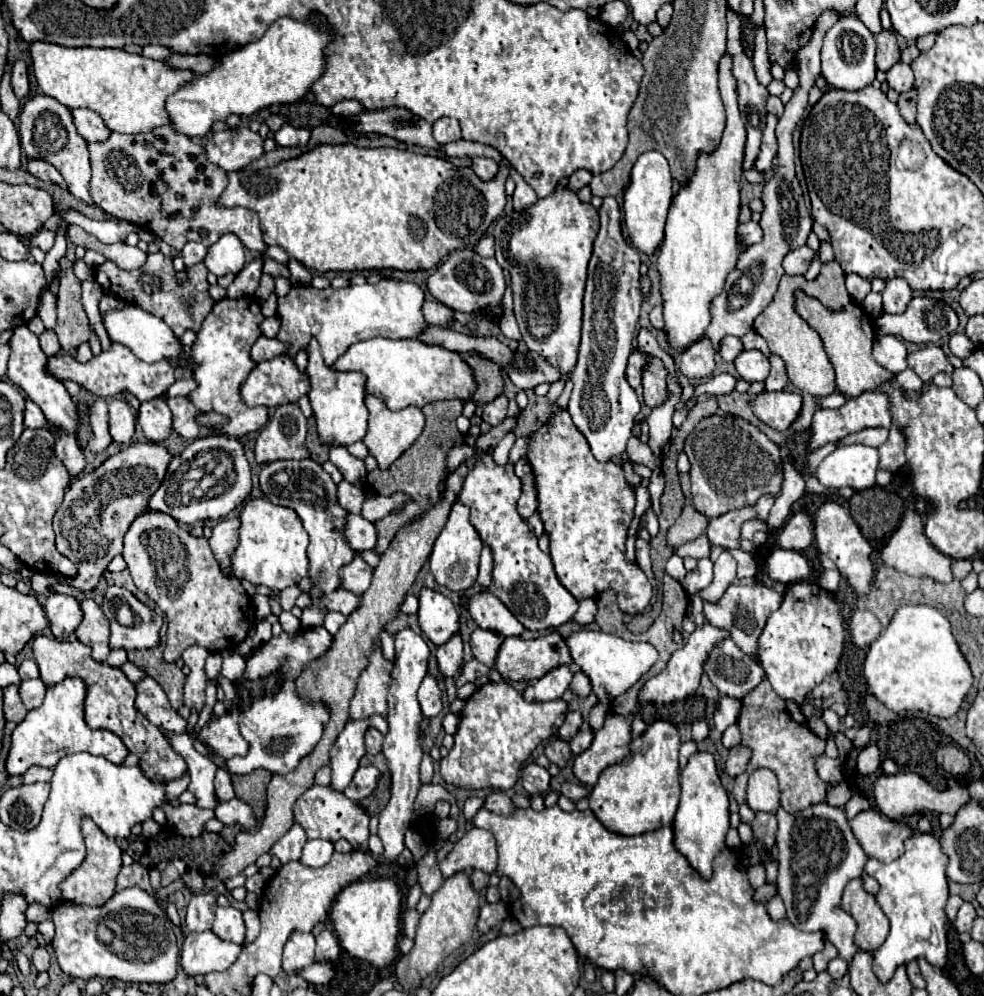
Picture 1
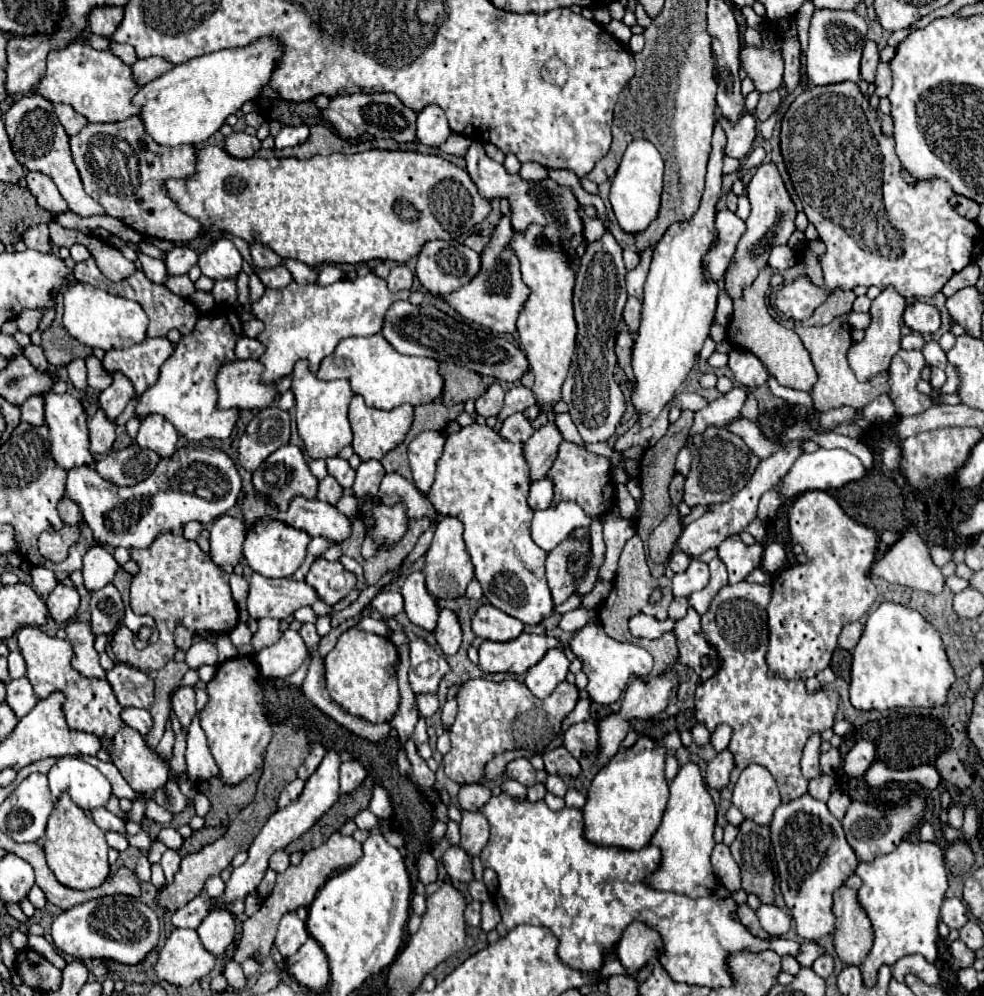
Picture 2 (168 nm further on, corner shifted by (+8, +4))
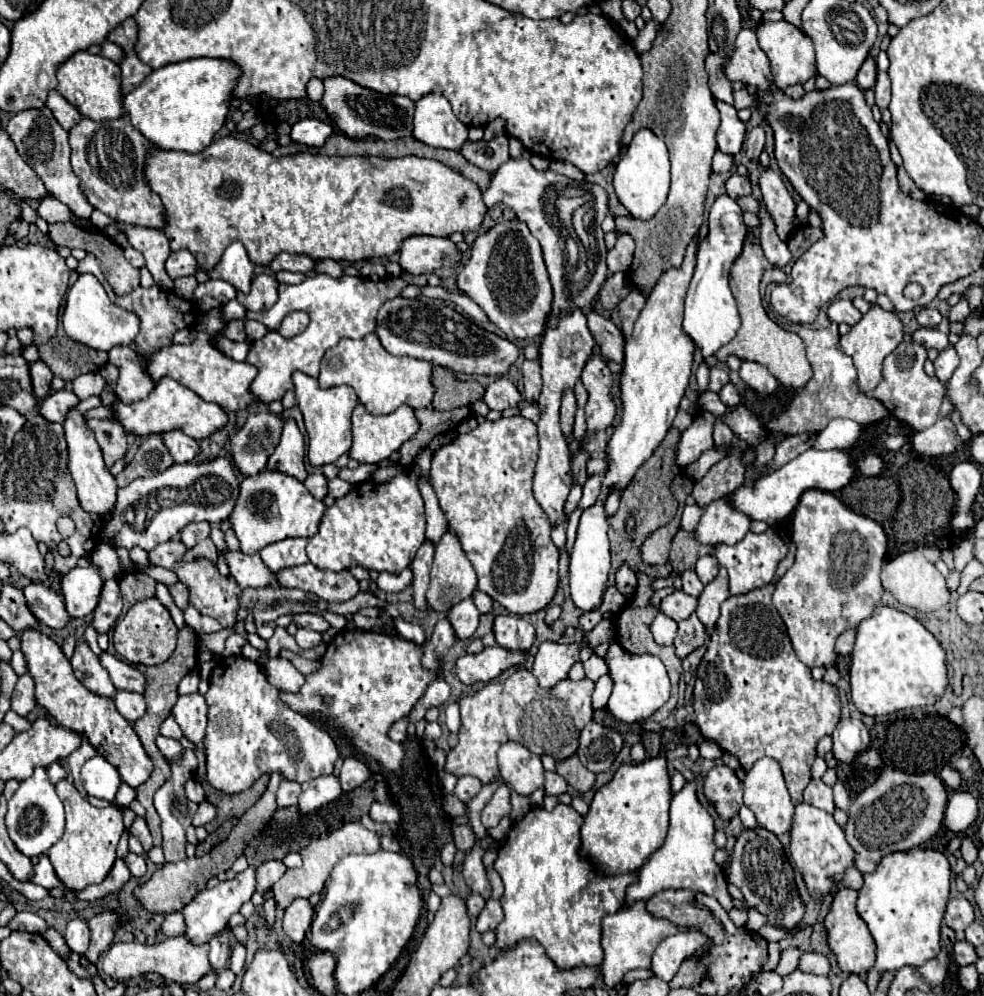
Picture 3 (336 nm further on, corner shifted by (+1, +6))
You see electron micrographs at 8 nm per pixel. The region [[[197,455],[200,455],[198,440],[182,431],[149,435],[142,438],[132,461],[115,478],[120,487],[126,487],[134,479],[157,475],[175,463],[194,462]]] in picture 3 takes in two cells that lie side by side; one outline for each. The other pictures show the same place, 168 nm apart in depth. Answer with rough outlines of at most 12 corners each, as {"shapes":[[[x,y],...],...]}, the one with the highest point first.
{"shapes":[[[182,431],[161,434],[175,463],[194,462],[198,440]],[[161,434],[142,438],[132,461],[115,478],[120,487],[157,475],[174,458]]]}

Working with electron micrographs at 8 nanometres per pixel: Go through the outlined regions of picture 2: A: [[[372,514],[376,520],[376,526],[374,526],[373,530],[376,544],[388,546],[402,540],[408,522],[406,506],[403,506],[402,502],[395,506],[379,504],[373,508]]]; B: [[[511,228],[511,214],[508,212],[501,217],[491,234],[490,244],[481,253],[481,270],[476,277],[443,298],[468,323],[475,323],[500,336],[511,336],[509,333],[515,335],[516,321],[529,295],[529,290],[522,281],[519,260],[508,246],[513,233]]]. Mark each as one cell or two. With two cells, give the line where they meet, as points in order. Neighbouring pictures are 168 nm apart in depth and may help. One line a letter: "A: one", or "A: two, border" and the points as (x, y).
A: one
B: one

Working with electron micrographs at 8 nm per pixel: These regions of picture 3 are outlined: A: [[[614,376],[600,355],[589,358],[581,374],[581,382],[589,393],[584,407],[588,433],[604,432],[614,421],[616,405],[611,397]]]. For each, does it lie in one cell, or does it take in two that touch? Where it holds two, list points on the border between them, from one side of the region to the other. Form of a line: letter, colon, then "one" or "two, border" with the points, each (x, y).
A: one

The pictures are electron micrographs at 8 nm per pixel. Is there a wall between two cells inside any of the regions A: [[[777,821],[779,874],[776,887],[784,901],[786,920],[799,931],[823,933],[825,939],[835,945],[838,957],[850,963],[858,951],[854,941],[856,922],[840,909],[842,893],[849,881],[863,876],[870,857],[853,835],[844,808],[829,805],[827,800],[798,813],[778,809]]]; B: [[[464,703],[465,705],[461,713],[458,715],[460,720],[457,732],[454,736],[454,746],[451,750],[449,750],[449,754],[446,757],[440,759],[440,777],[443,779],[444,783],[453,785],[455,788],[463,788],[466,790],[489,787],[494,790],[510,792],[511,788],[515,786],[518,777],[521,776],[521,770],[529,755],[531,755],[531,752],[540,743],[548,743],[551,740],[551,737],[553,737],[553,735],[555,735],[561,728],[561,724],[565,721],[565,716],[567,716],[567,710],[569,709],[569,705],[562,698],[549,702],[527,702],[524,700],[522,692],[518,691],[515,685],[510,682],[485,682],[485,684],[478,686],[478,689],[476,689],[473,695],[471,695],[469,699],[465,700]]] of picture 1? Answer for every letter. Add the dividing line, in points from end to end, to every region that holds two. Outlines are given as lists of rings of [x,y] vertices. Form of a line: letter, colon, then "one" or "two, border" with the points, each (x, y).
A: one
B: one

